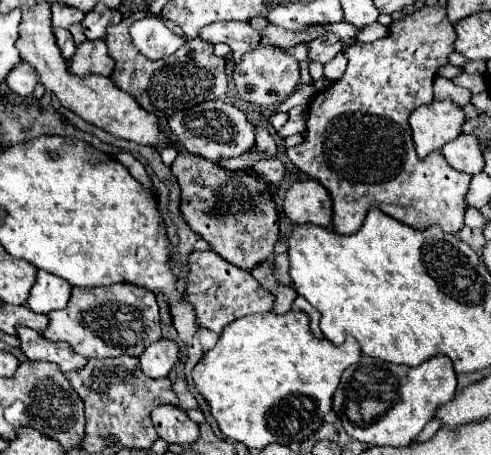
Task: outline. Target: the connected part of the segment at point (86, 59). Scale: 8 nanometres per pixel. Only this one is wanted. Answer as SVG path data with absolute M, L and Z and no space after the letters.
M85 40L83 44L77 46L75 54L71 60L67 60L69 72L77 76L87 76L87 74L101 74L101 76L111 76L115 62L111 62L107 54L107 46L103 40Z

